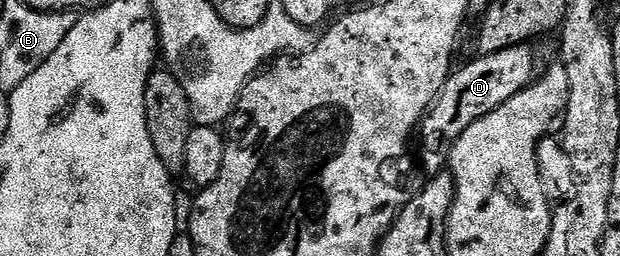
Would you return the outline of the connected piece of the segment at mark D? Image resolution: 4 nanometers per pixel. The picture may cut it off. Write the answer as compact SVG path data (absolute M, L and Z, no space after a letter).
M526 44L484 53L448 75L417 128L417 140L419 136L423 143L423 156L429 163L437 163L442 156L444 159L450 153L454 140L473 122L531 86L535 78L535 58L530 48L532 47Z

